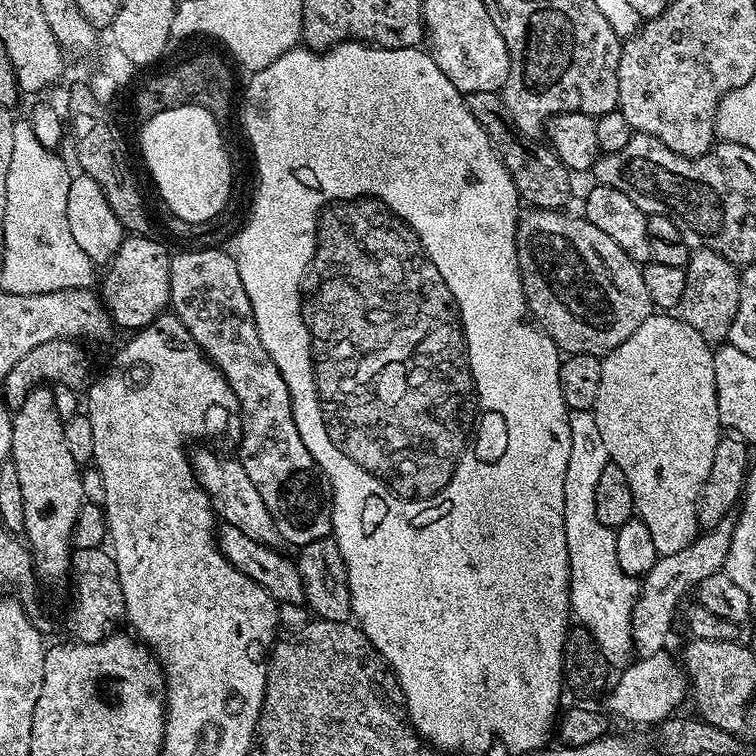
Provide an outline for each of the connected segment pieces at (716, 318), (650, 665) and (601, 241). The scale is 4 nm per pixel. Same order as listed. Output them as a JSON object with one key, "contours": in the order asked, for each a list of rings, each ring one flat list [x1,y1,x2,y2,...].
{"contours":[[[708,246,704,248,706,249,698,251,695,249,688,257,684,274,686,286,678,312,685,322,698,330,704,340,724,342,728,339,730,322,734,322,734,314,738,314,740,274,737,265,730,263,717,250]],[[667,651,655,652,653,656,642,656,633,659,631,663,623,669,624,672,611,685,608,696,607,711,613,717,625,720,628,724,652,724,659,725,660,721,667,720,669,716,677,711,676,708,683,700,686,700,686,693,690,685,686,679,686,673,672,656,668,656]],[[529,207,519,217,516,261,520,263,526,312,535,327,551,338,561,353,573,356,590,354,603,358,626,342,626,338,630,338,630,334,634,334,634,330,638,330,638,326,653,315,654,305,646,290,641,265,630,259,622,246,614,242,614,238,598,230,598,226,579,215,567,216,566,213,555,208]]]}

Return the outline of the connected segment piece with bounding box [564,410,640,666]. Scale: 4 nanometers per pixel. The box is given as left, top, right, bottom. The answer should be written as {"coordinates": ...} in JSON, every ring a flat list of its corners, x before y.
{"coordinates":[[591,410,572,412,570,422,570,462,566,466,564,487,564,525,566,546,570,554,570,612,598,642,600,653,609,665,629,663,633,655,632,611,640,595,637,577,627,576,618,566,616,533,602,526,594,514,594,494,598,474,608,465,606,445,598,432,598,422]]}

